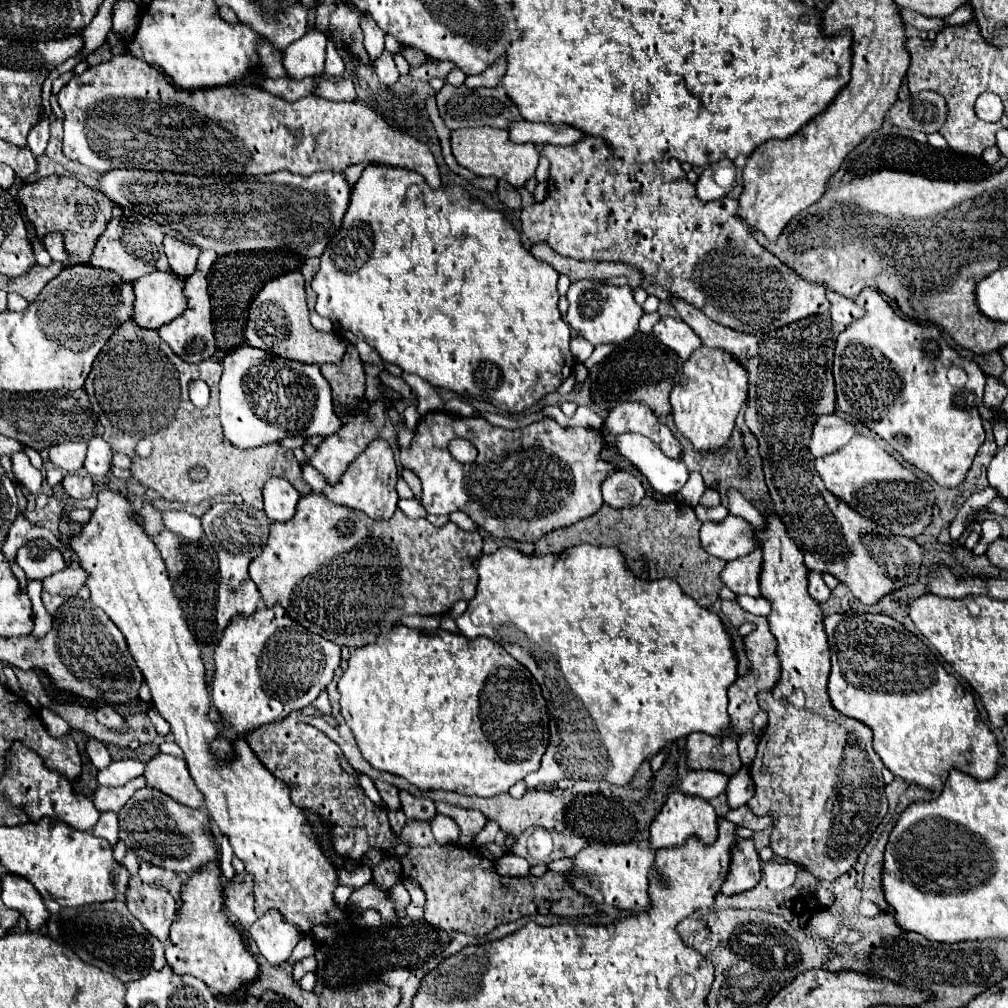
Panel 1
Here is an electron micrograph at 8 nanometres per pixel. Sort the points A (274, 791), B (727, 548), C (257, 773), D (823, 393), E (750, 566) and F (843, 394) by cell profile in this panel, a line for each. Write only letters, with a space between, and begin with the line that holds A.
A C
B
D
E
F

